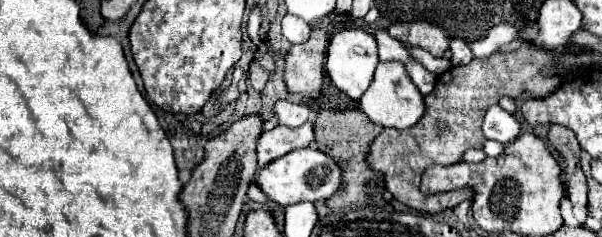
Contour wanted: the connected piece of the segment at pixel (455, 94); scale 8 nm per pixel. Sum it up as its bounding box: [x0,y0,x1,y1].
[368,43,552,213]

